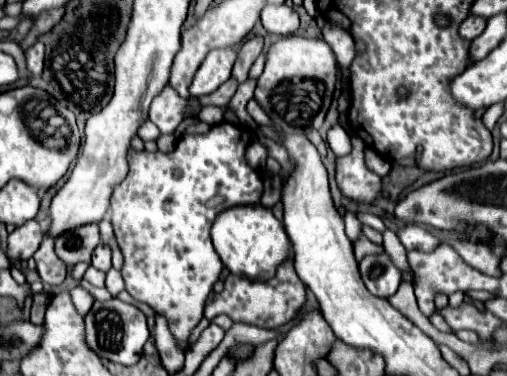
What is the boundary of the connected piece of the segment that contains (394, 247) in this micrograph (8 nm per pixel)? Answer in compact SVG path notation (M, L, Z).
M384 230L384 242L382 242L382 246L384 246L384 250L392 256L392 262L404 272L404 270L410 270L408 268L408 262L406 262L406 248L400 244L400 240L398 240L398 236L392 232L392 230Z

